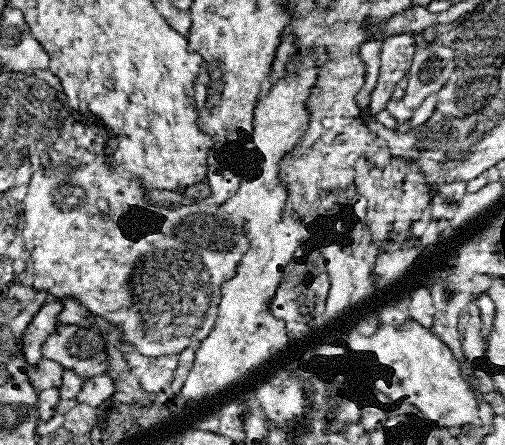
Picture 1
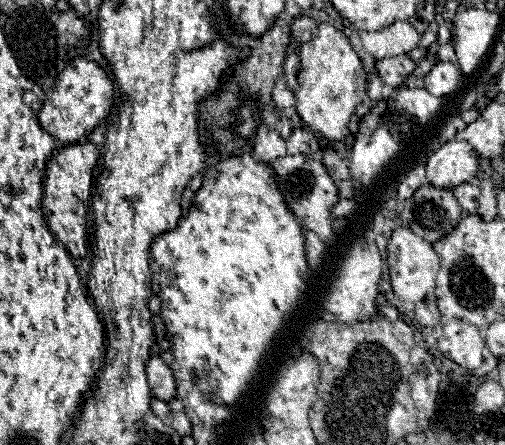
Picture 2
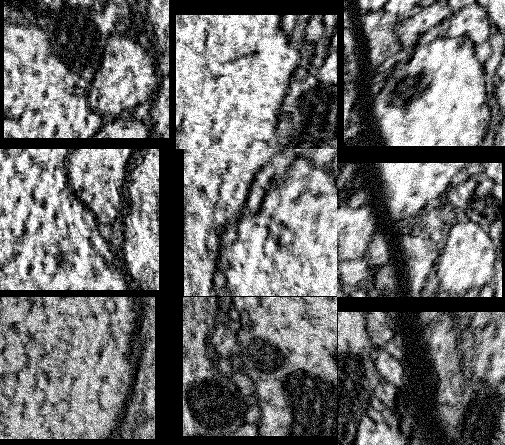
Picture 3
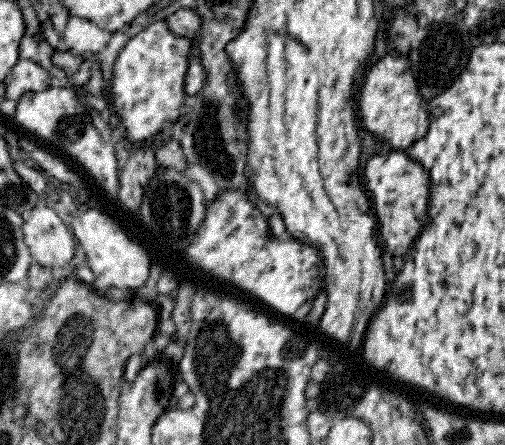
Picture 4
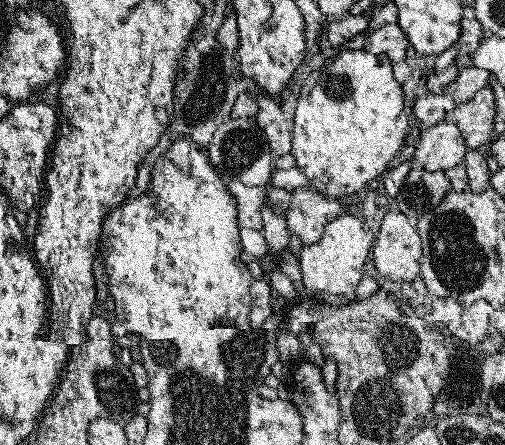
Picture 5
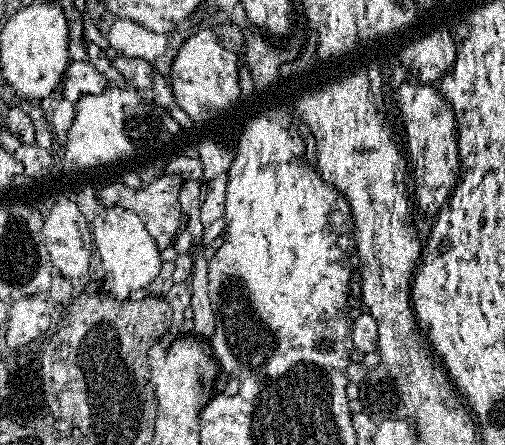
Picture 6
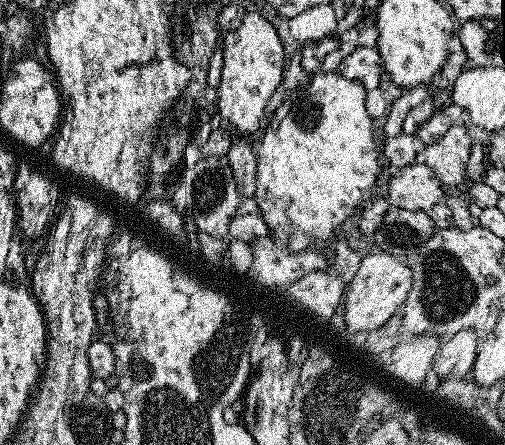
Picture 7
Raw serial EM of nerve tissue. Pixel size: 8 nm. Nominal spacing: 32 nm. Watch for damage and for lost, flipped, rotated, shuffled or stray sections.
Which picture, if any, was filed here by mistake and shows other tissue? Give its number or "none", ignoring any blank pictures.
1

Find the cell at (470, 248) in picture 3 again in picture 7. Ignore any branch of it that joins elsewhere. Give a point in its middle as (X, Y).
(380, 285)

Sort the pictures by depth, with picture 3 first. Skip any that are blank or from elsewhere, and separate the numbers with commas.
3, 5, 4, 7, 6, 2

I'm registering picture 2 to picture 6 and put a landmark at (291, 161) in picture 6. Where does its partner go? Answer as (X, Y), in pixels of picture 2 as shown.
(213, 214)

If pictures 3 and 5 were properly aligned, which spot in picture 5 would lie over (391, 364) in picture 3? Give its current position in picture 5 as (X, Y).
(292, 341)

